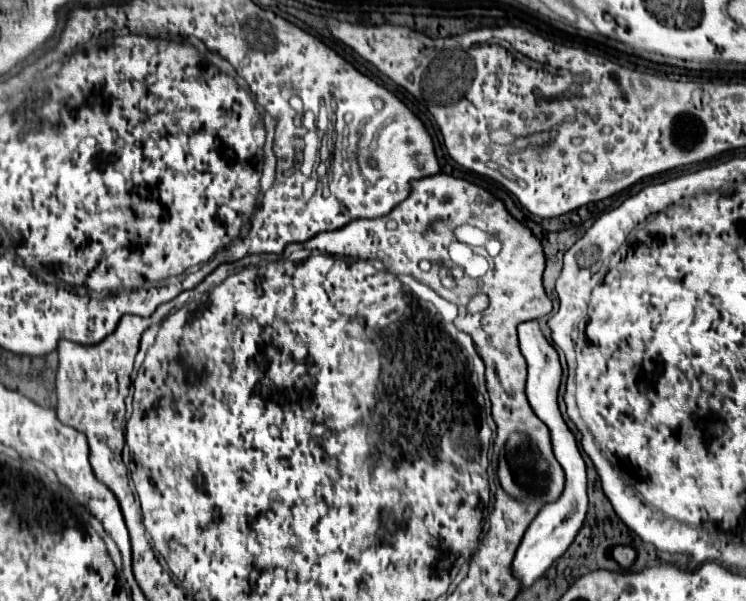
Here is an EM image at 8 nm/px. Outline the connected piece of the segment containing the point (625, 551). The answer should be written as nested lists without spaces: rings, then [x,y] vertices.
[[[618,545],[618,547],[614,547],[614,549],[612,549],[612,555],[614,555],[614,559],[616,559],[622,567],[630,567],[630,565],[634,563],[634,559],[636,559],[636,551],[634,551],[632,547],[628,547],[628,545]]]

